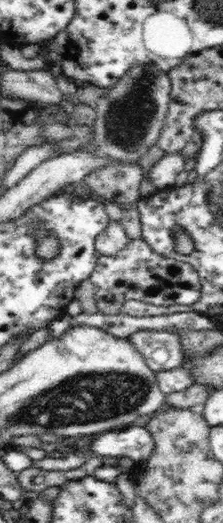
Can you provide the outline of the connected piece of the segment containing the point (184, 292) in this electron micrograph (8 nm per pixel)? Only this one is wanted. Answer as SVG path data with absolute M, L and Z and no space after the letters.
M142 238L129 240L114 255L100 256L89 279L97 287L94 299L98 312L106 315L122 313L123 306L129 302L191 306L200 299L201 281L194 267L154 252Z

